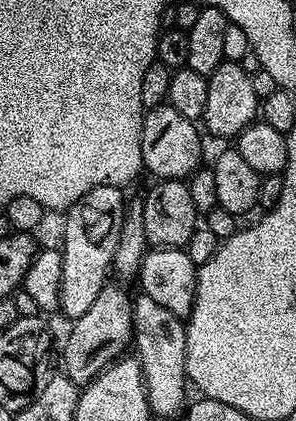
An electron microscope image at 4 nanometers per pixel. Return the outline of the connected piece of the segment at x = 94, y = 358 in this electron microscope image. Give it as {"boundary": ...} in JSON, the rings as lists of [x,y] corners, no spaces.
{"boundary":[[[106,283],[103,291],[99,291],[99,299],[91,303],[87,315],[72,322],[73,330],[65,341],[63,373],[79,387],[94,381],[107,366],[112,365],[130,348],[133,340],[133,303],[130,294],[125,294],[119,286],[113,284]]]}

